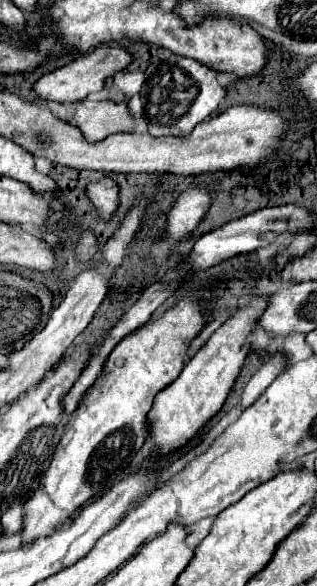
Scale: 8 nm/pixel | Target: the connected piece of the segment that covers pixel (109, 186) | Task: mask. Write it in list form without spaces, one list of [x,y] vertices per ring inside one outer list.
[[[102,176],[94,182],[88,182],[86,184],[86,196],[90,198],[90,202],[96,208],[96,212],[100,214],[100,218],[106,220],[106,222],[112,220],[114,212],[120,206],[118,184],[110,176]]]

